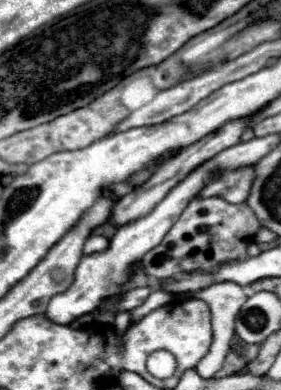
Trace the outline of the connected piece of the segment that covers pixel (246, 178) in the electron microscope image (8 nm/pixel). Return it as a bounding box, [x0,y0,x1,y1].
[198,166,254,204]

